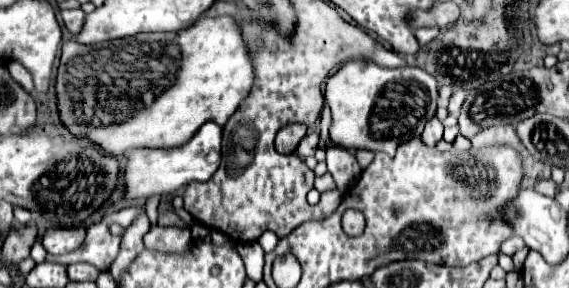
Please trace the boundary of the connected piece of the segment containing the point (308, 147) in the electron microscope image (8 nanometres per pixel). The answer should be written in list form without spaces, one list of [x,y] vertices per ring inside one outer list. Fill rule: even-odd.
[[[316,133],[306,135],[306,137],[300,141],[300,145],[298,145],[296,153],[298,153],[302,159],[306,159],[306,157],[314,155],[314,151],[316,151],[316,147],[318,147],[318,139],[320,139],[320,137],[318,137]]]

